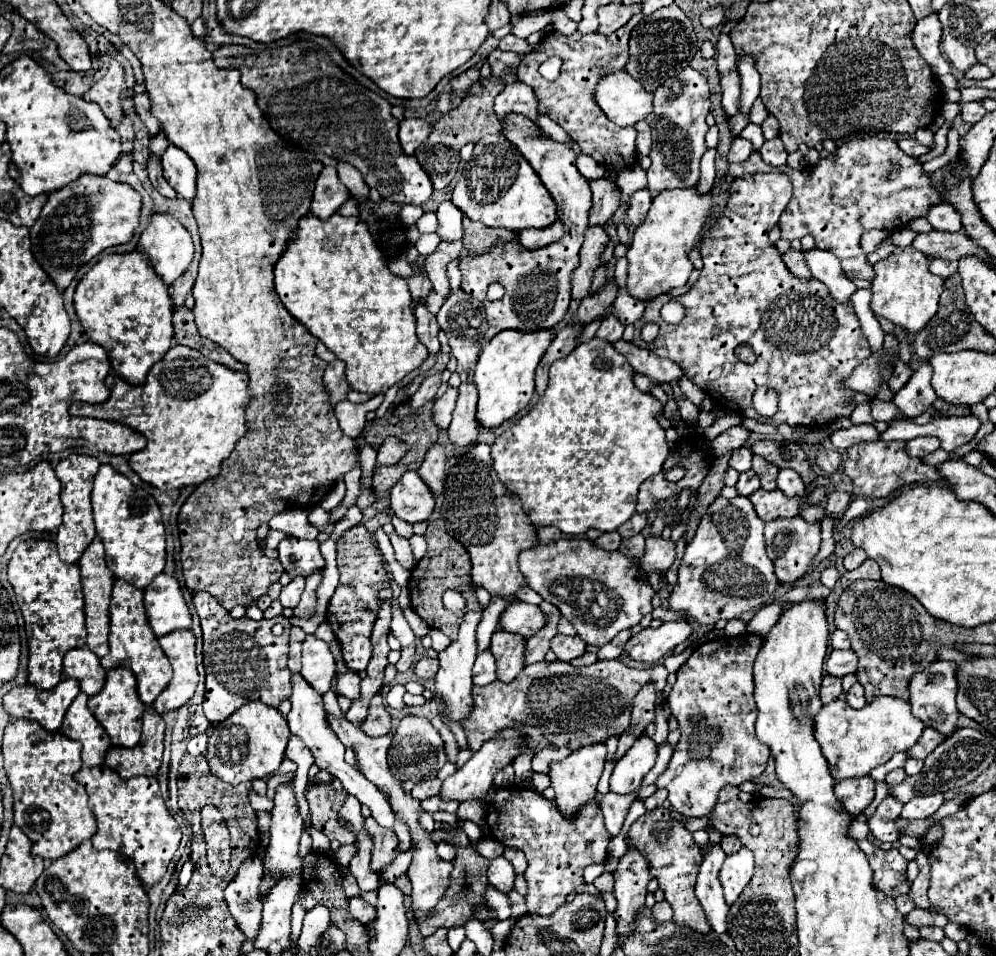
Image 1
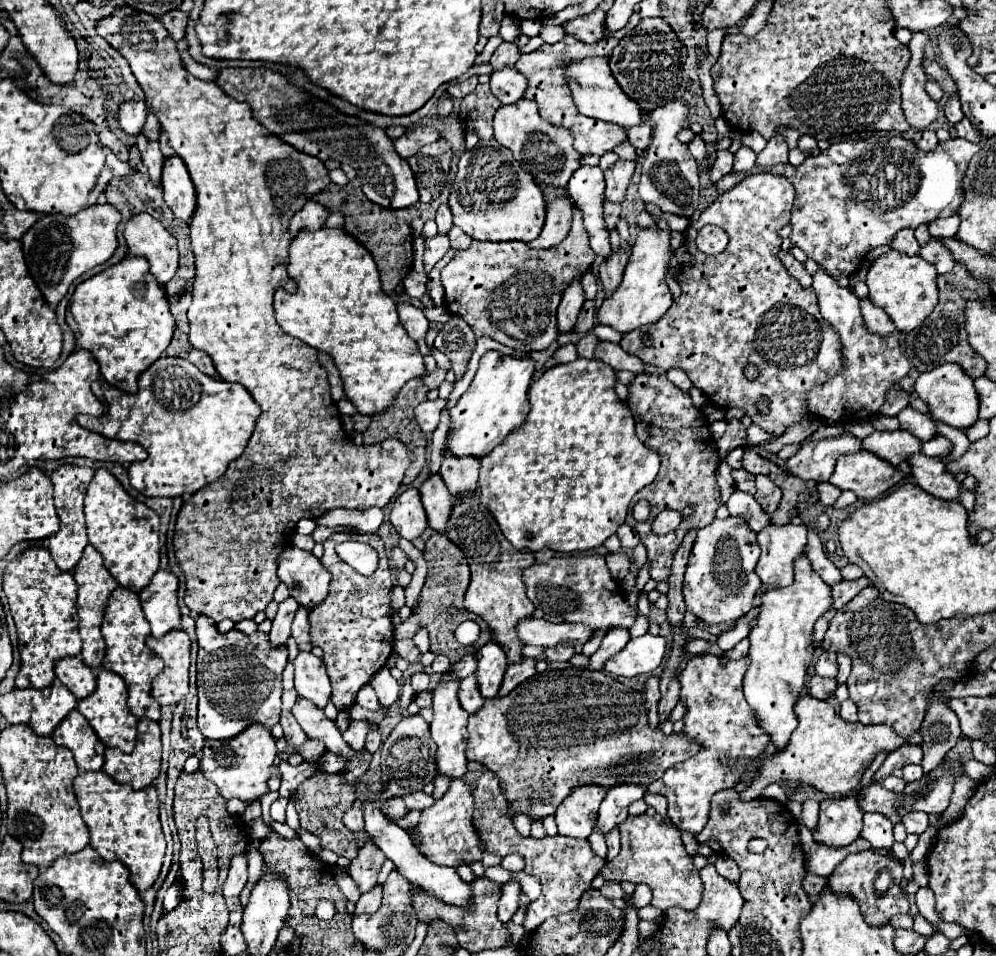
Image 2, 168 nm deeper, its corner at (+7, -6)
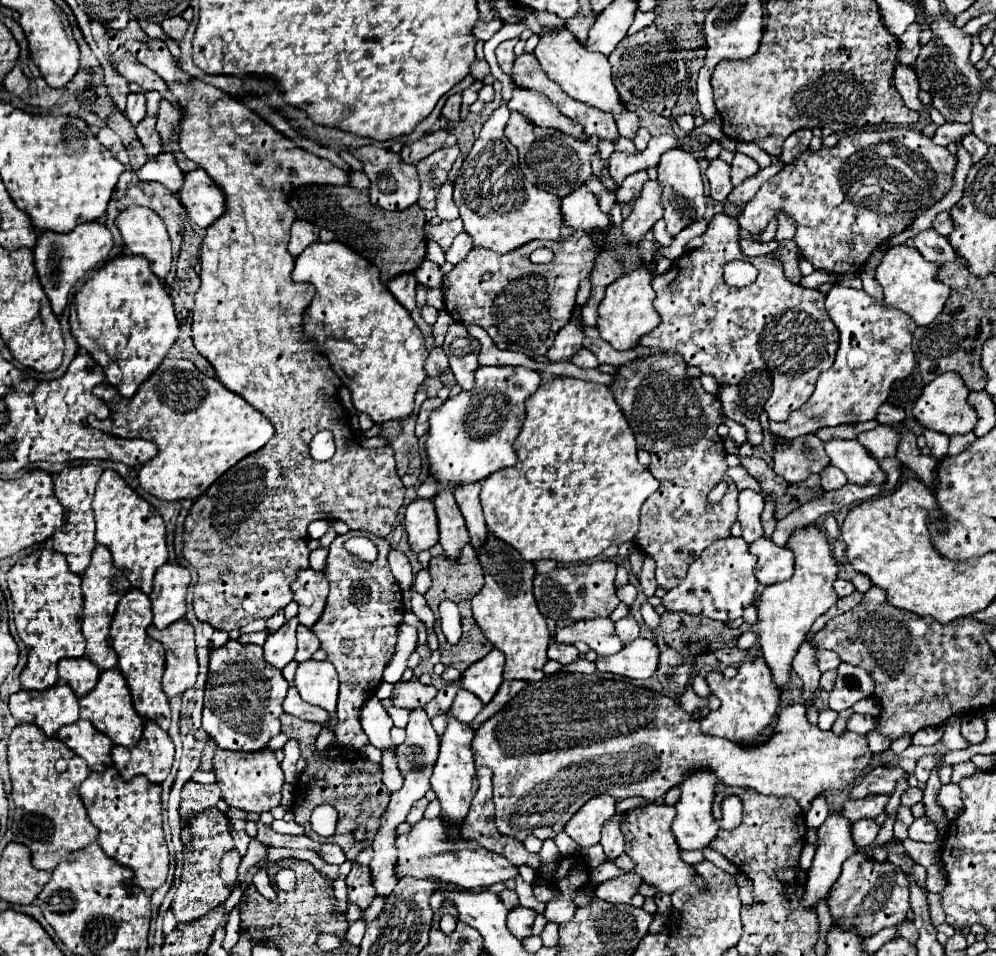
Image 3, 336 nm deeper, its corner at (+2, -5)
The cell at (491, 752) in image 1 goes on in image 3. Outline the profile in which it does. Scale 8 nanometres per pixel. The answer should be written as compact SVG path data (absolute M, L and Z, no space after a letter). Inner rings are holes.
M441 818L433 820L419 820L407 834L399 836L395 840L397 846L397 864L395 864L395 876L405 878L437 878L443 882L453 882L463 888L475 888L475 886L491 886L495 882L507 882L517 878L517 868L509 864L509 860L503 860L503 856L495 856L493 852L487 852L485 848L479 848L473 842L463 840L461 836L457 840L445 842L445 832L449 832L449 824Z

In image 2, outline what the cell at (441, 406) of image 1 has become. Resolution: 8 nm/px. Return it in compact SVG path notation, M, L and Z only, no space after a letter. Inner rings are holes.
M434 399L434 401L424 401L424 403L420 403L418 405L418 409L414 411L414 415L416 415L416 421L418 421L418 425L420 425L420 429L424 431L424 433L432 433L436 427L438 427L438 419L440 419L440 411L444 409L444 405L446 405L446 401L444 399Z

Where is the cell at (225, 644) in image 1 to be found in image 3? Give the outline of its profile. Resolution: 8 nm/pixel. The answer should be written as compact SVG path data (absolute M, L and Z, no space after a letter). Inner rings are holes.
M229 640L223 648L211 652L209 662L209 678L205 686L205 708L203 708L203 728L223 750L243 750L243 752L259 752L267 748L269 740L279 734L281 724L279 718L283 714L283 698L287 694L289 682L277 668L271 668L263 660L263 650L255 644L243 646L237 640Z

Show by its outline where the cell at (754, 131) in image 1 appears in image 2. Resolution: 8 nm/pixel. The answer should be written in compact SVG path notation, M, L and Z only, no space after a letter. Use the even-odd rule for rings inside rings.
M740 147L736 153L734 153L734 169L732 171L750 171L754 165L756 165L756 153L750 149L750 147Z

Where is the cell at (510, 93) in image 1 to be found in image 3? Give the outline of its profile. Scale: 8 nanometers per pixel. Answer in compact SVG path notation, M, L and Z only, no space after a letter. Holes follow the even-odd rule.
M511 112L511 118L507 122L507 138L519 152L519 164L529 182L533 182L537 188L551 192L559 198L569 196L573 190L585 184L587 178L593 176L591 172L591 156L597 152L597 140L591 138L589 142L571 140L571 136L563 136L561 132L555 132L551 128L533 128L533 124L527 124L519 112Z

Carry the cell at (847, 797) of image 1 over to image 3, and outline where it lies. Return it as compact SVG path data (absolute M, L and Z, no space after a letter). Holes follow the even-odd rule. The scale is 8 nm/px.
M833 814L829 816L823 826L817 830L819 836L819 846L817 846L817 854L813 858L813 864L807 872L807 882L805 882L805 894L801 896L801 904L803 908L815 908L819 902L829 898L829 890L831 886L837 882L839 874L841 874L841 866L843 862L853 856L857 852L855 844L851 844L851 822L843 820L843 816Z

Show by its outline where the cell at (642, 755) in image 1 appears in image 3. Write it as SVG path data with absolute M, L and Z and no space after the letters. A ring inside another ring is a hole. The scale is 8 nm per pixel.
M623 814L613 816L605 828L603 828L603 836L601 836L601 846L605 850L605 856L609 862L613 862L617 856L623 854L623 834L619 832L619 824L623 820Z

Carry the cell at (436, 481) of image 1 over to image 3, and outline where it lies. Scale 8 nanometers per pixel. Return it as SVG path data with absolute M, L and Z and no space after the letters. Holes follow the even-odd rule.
M439 492L433 500L439 518L439 544L449 560L457 560L463 546L469 544L465 520L457 508L453 492Z

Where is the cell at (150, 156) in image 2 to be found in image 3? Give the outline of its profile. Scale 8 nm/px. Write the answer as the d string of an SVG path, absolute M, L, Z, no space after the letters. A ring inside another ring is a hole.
M145 116L145 120L141 120L135 126L135 132L137 132L137 138L141 140L141 144L149 156L157 156L157 152L161 152L161 140L159 140L159 134L155 130L153 116Z

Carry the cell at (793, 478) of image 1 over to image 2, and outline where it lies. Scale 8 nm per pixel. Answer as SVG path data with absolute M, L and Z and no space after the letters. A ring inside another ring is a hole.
M806 525L808 527L808 547L806 547L806 557L810 559L810 565L812 569L828 583L828 585L834 585L836 581L842 579L838 567L826 557L826 551L824 551L824 545L820 541L820 535L816 531L816 527L812 525Z

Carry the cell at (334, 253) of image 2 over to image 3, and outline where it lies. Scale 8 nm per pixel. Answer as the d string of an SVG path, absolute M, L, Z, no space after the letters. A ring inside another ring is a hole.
M315 242L295 258L291 278L295 282L309 282L317 290L311 308L305 312L303 332L305 336L313 336L317 350L321 350L331 360L331 368L335 368L335 372L341 376L343 386L351 392L351 402L357 412L369 414L375 424L407 418L413 412L415 392L427 378L423 366L429 352L425 348L423 334L409 312L381 284L379 270L375 266L369 266L369 262L363 260L357 252L343 248L339 242Z

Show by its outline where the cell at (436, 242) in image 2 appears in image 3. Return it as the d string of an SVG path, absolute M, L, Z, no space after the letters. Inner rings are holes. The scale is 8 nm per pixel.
M457 218L451 222L441 222L439 226L427 226L425 230L427 230L429 240L435 240L443 250L447 250L451 246L453 238L463 232L463 222L461 222L461 218Z

